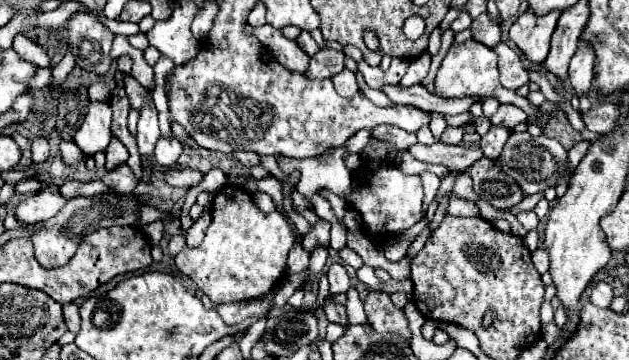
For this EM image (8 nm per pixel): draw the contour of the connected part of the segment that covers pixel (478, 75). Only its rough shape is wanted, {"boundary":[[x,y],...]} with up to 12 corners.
{"boundary":[[452,46],[436,74],[440,98],[496,98],[536,114],[498,82],[492,48]]}

